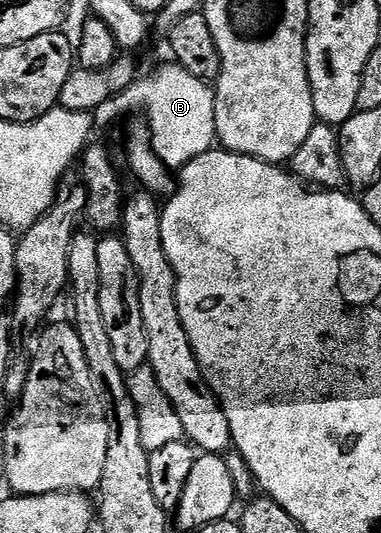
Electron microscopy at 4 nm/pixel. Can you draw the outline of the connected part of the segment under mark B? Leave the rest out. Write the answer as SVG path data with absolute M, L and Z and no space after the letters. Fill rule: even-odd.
M169 61L146 77L141 76L120 94L98 106L93 114L93 124L106 127L112 121L132 109L146 107L146 124L151 131L155 153L171 170L179 170L198 155L211 152L215 146L214 123L215 90L209 82L198 79L175 61Z

